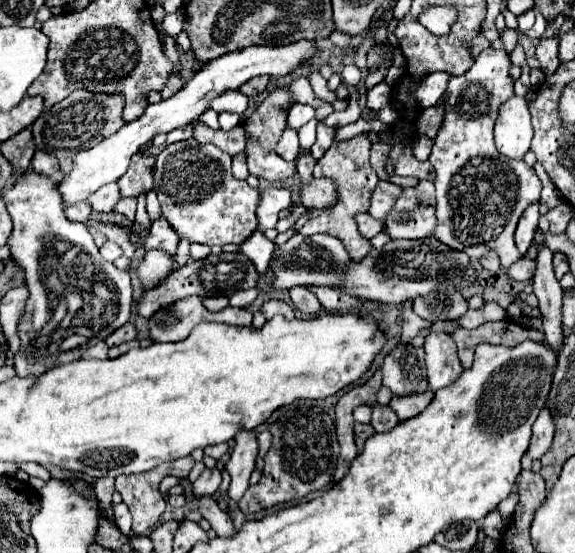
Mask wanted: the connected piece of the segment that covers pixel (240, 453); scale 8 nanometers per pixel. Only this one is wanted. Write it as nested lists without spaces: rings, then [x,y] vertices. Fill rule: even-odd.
[[[239,431],[239,435],[235,435],[235,447],[225,465],[225,469],[231,475],[231,485],[227,493],[233,501],[239,501],[249,487],[249,475],[255,469],[257,451],[259,451],[259,441],[255,431]]]

